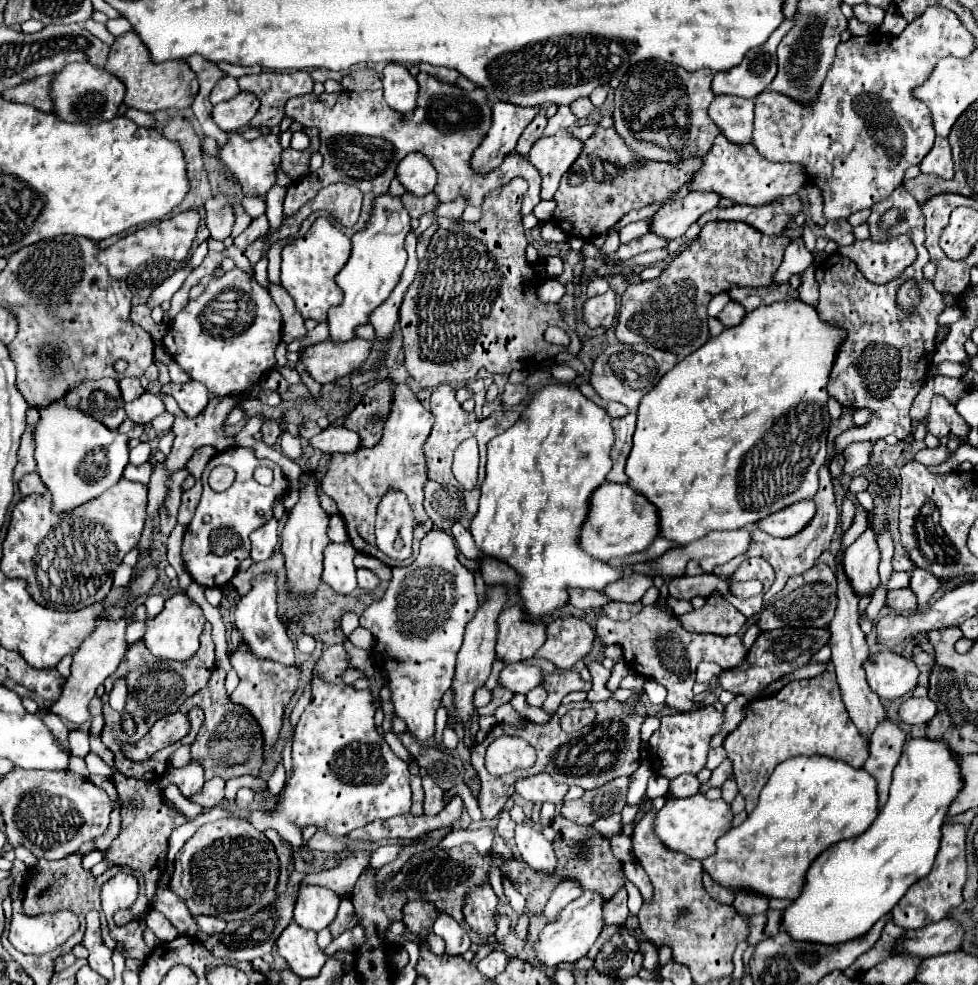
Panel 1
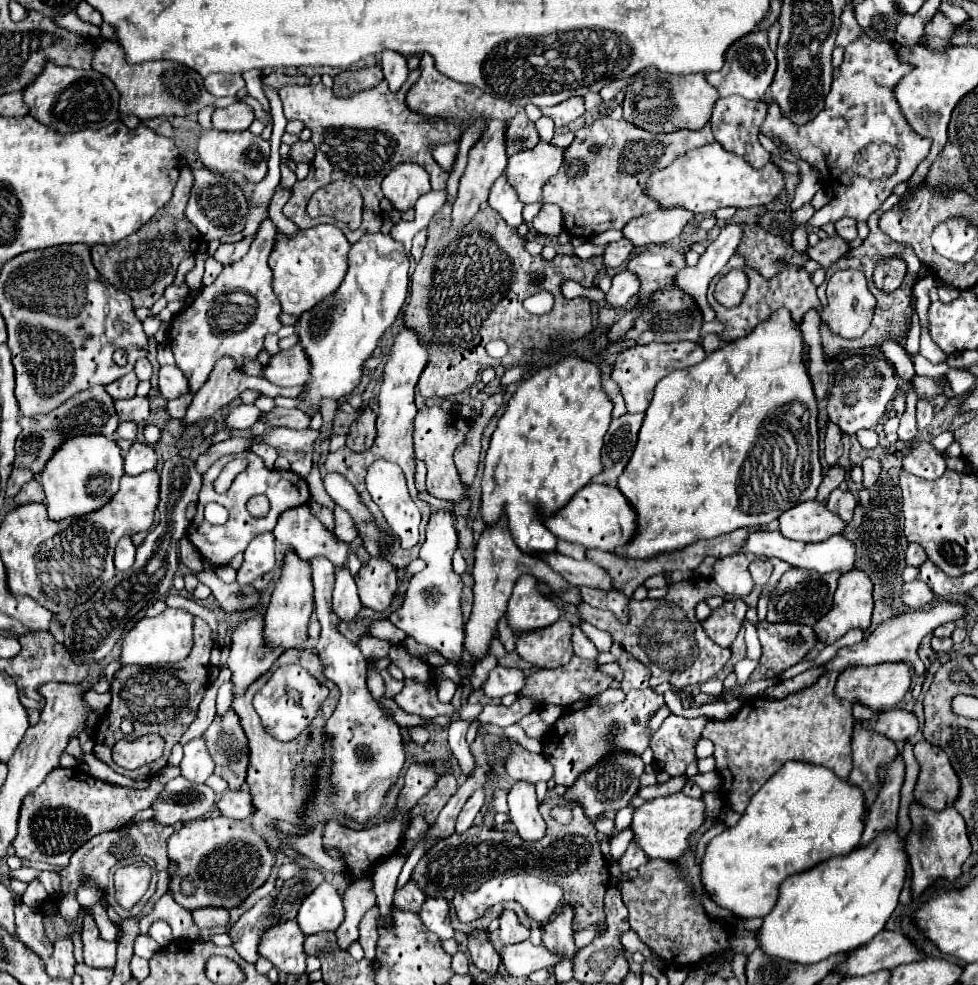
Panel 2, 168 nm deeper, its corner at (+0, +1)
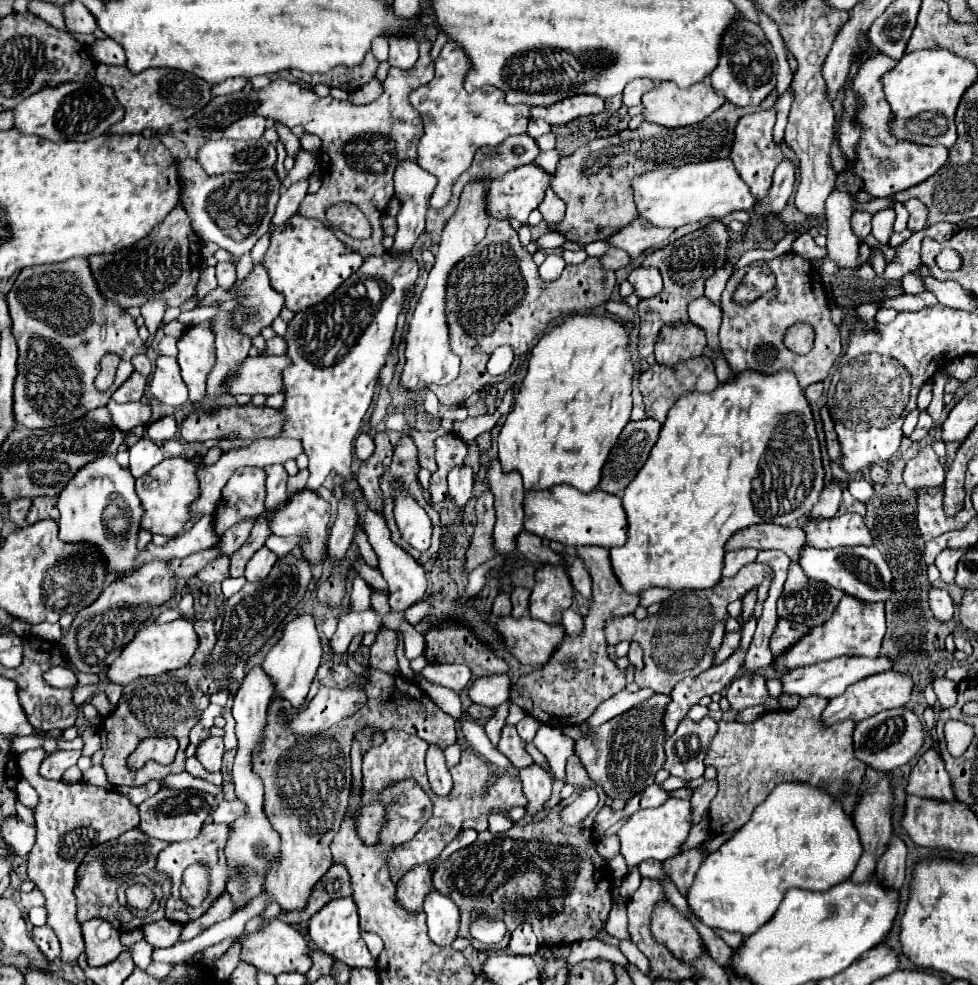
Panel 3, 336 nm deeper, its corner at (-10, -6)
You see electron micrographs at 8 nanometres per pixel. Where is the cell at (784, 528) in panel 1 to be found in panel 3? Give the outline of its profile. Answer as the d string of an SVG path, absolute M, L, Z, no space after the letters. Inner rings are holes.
M857 513L837 515L831 519L807 517L803 525L807 545L817 549L831 547L853 547L853 545L871 545L871 533L863 523L863 517Z

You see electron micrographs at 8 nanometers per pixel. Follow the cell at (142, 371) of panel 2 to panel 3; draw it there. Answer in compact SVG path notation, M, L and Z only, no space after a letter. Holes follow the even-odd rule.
M137 355L137 357L133 357L133 367L135 367L143 377L151 377L151 375L153 375L153 363L149 361L147 355Z

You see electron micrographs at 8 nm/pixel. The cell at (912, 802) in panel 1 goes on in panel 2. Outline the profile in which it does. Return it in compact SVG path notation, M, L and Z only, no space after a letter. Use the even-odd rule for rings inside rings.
M893 830L891 834L879 834L879 838L875 838L875 842L871 842L867 848L855 848L849 856L829 858L821 862L821 866L785 878L783 886L779 886L775 908L763 918L763 924L755 932L759 948L771 958L813 964L841 952L851 952L869 942L883 930L905 884L907 852L903 846L905 842Z

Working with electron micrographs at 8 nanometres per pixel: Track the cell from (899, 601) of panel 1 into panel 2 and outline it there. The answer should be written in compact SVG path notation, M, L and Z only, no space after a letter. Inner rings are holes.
M913 580L913 582L907 582L903 584L903 592L901 592L901 598L903 602L909 606L909 608L923 608L931 602L935 602L935 594L933 590L923 582L923 580Z

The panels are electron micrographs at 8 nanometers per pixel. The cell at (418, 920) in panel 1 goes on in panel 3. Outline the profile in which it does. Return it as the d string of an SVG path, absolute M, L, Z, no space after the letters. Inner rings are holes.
M429 861L415 865L397 883L397 899L405 909L423 911L423 901L433 891L429 867L431 867Z

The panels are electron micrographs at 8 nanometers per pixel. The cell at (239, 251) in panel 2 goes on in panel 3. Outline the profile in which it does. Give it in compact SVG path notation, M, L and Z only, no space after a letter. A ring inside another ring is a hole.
M217 263L217 279L219 279L219 287L223 287L225 291L231 289L231 285L235 283L237 275L235 275L235 265L233 263Z

